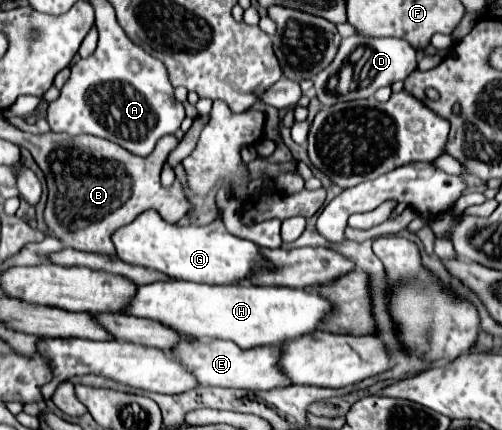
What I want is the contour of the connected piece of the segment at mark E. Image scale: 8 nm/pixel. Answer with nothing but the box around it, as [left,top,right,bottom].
[174,340,292,390]

